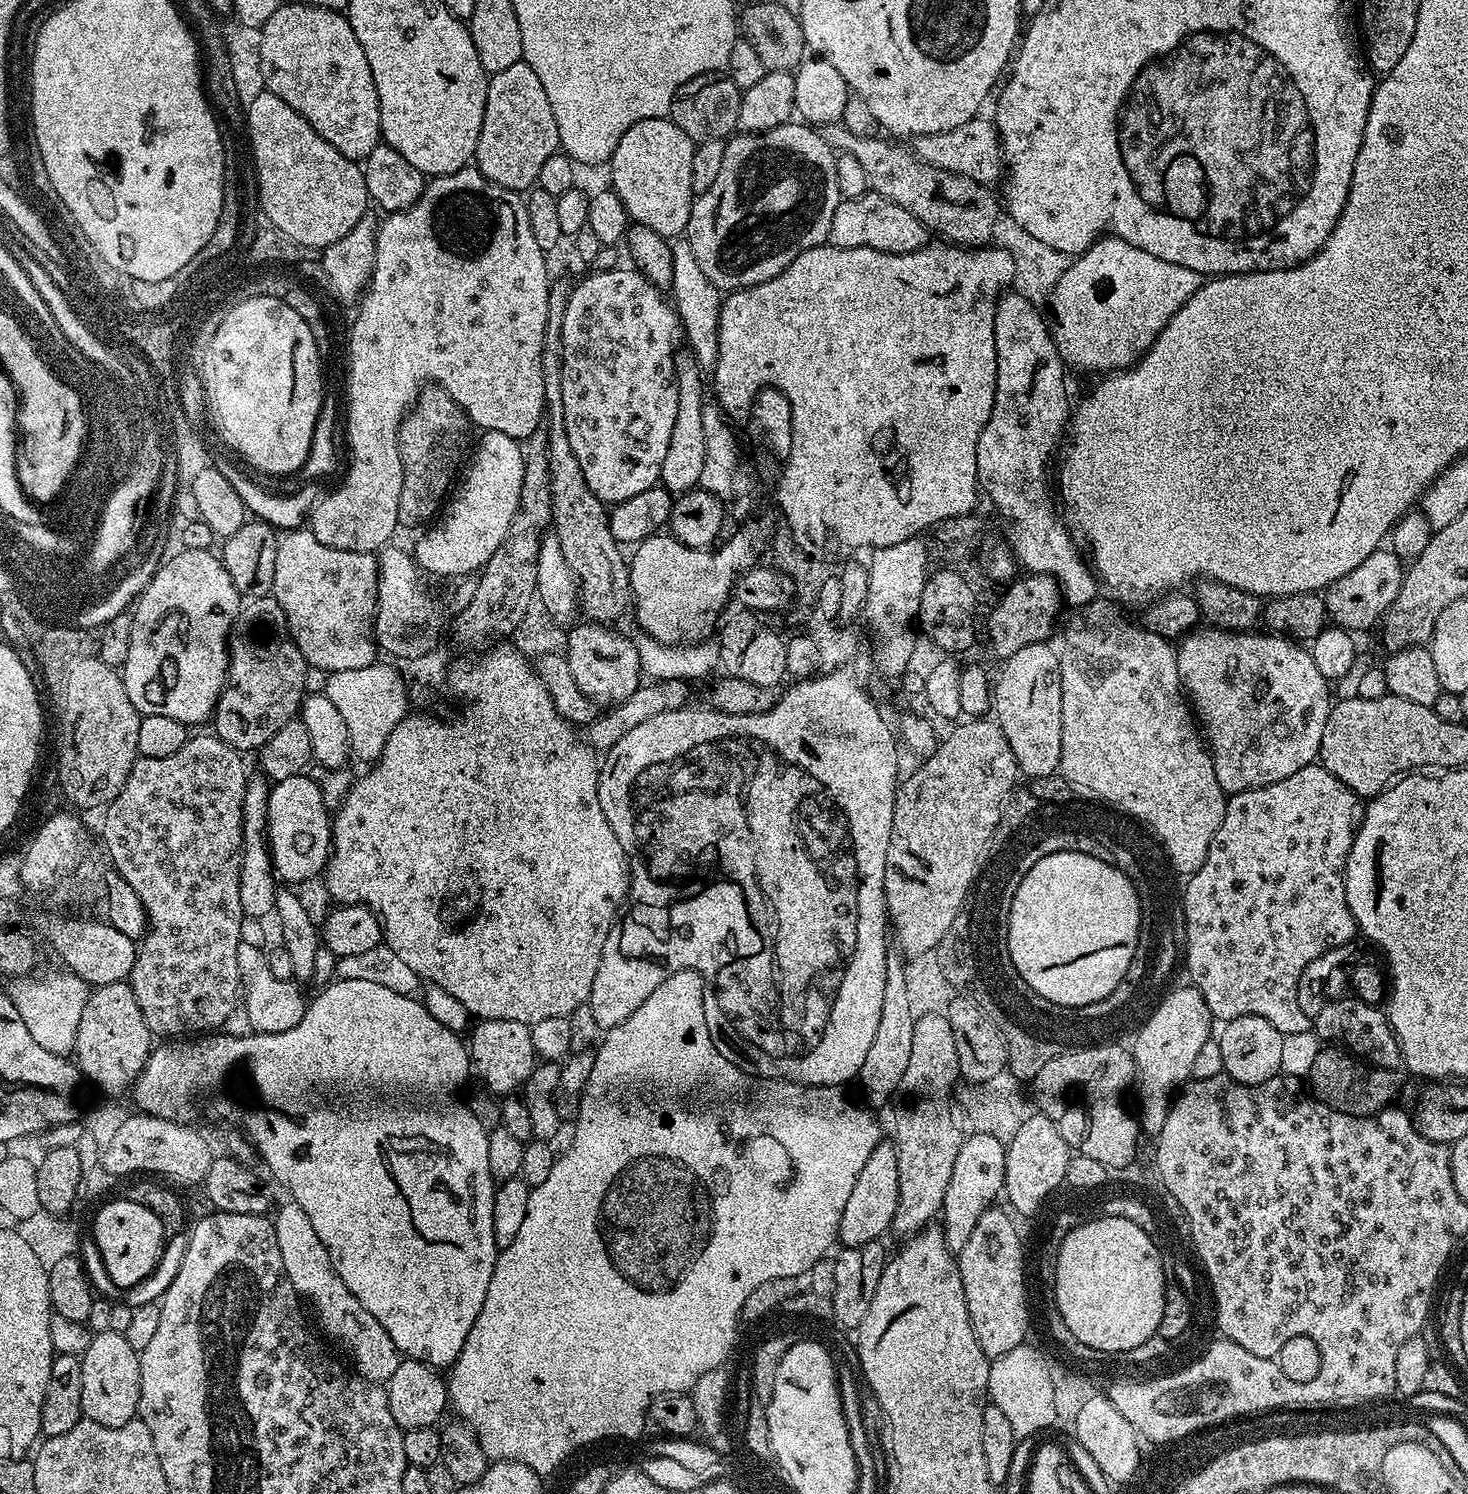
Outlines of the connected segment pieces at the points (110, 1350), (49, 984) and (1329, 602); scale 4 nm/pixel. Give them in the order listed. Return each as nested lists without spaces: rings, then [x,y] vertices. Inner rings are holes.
[[[97,1331],[90,1346],[86,1346],[80,1357],[82,1366],[82,1416],[85,1420],[98,1422],[98,1426],[126,1426],[126,1422],[137,1419],[140,1410],[140,1353],[126,1342],[123,1332]]]
[[[69,970],[48,972],[45,976],[27,974],[15,977],[6,988],[12,1005],[18,1010],[20,1020],[26,1022],[30,1038],[59,1056],[68,1056],[75,1049],[78,1022],[82,1022],[82,1006],[86,1006],[90,985]]]
[[[1381,546],[1370,554],[1370,558],[1366,558],[1366,562],[1362,562],[1362,566],[1354,566],[1354,570],[1350,570],[1350,574],[1346,574],[1342,578],[1338,578],[1323,593],[1324,605],[1328,608],[1328,615],[1331,623],[1337,628],[1346,628],[1353,634],[1361,634],[1367,628],[1372,628],[1381,623],[1384,613],[1394,602],[1394,598],[1398,598],[1398,590],[1404,581],[1406,571],[1405,565],[1400,565],[1400,560],[1392,552],[1387,552],[1387,547]]]

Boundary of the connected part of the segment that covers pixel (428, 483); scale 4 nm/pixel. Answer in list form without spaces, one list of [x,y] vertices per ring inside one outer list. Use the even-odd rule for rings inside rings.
[[[439,386],[425,387],[416,403],[404,413],[404,421],[398,430],[398,454],[402,458],[402,498],[398,498],[401,525],[427,525],[441,511],[457,479],[460,459],[464,455],[465,459],[470,452],[468,428],[467,412],[445,388]]]

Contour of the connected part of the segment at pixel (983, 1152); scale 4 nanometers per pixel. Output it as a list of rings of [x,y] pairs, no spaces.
[[[974,1133],[961,1139],[958,1158],[954,1158],[954,1170],[950,1173],[950,1183],[946,1185],[946,1198],[942,1202],[939,1215],[944,1230],[944,1241],[953,1254],[958,1254],[962,1246],[966,1246],[974,1226],[978,1226],[978,1218],[982,1218],[982,1214],[986,1214],[986,1210],[997,1203],[996,1195],[999,1197],[1003,1193],[1006,1174],[1005,1147],[1006,1144],[994,1134]]]

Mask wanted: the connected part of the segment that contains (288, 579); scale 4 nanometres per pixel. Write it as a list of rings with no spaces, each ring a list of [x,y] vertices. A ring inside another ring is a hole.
[[[307,527],[285,531],[276,541],[278,555],[274,558],[274,586],[271,596],[286,614],[288,633],[298,646],[302,658],[309,667],[317,667],[328,673],[342,670],[361,670],[377,663],[378,645],[374,635],[376,623],[376,599],[378,598],[379,559],[371,552],[334,550],[334,546],[322,546]]]

